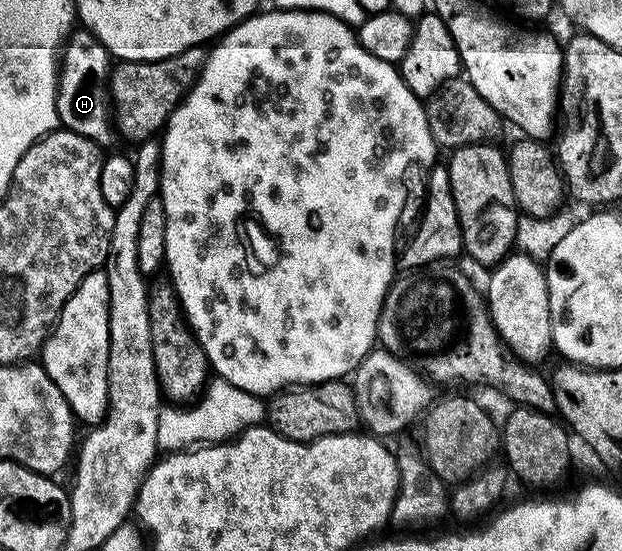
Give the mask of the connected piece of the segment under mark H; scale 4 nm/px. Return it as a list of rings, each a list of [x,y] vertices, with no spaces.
[[[85,29],[71,30],[61,52],[58,69],[58,122],[67,131],[91,139],[106,149],[116,131],[112,126],[112,100],[108,80],[112,70],[112,56],[94,34]]]

